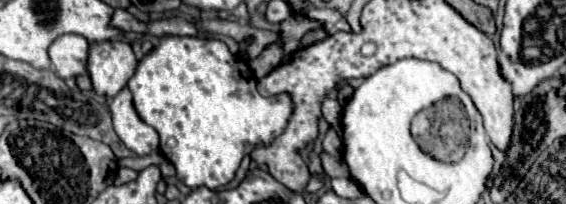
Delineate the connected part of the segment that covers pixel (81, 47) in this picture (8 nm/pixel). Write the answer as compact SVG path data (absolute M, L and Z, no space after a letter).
M61 35L49 47L55 73L63 79L73 79L87 73L89 43L81 35Z

